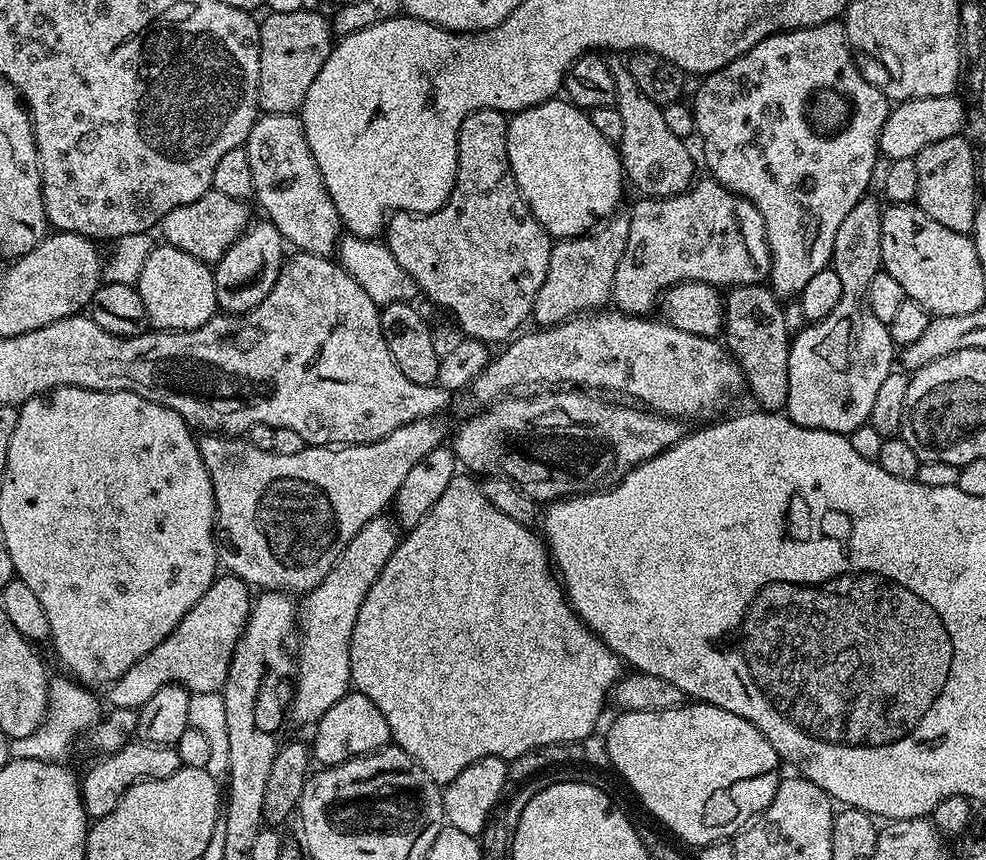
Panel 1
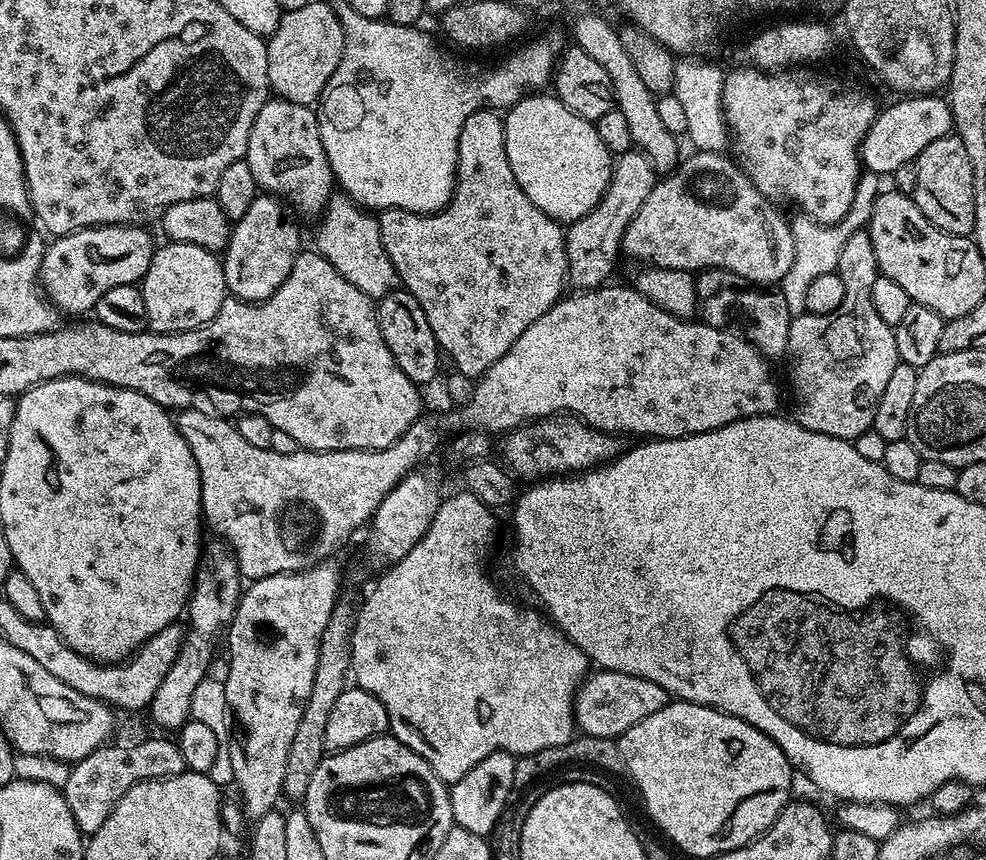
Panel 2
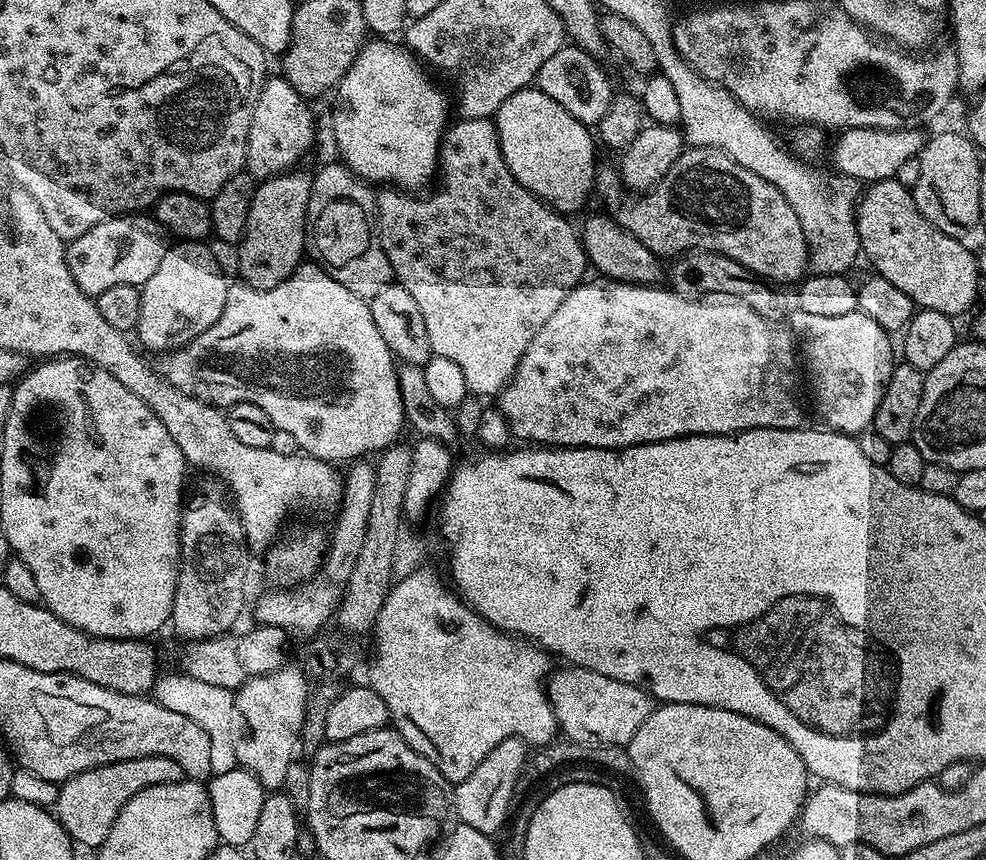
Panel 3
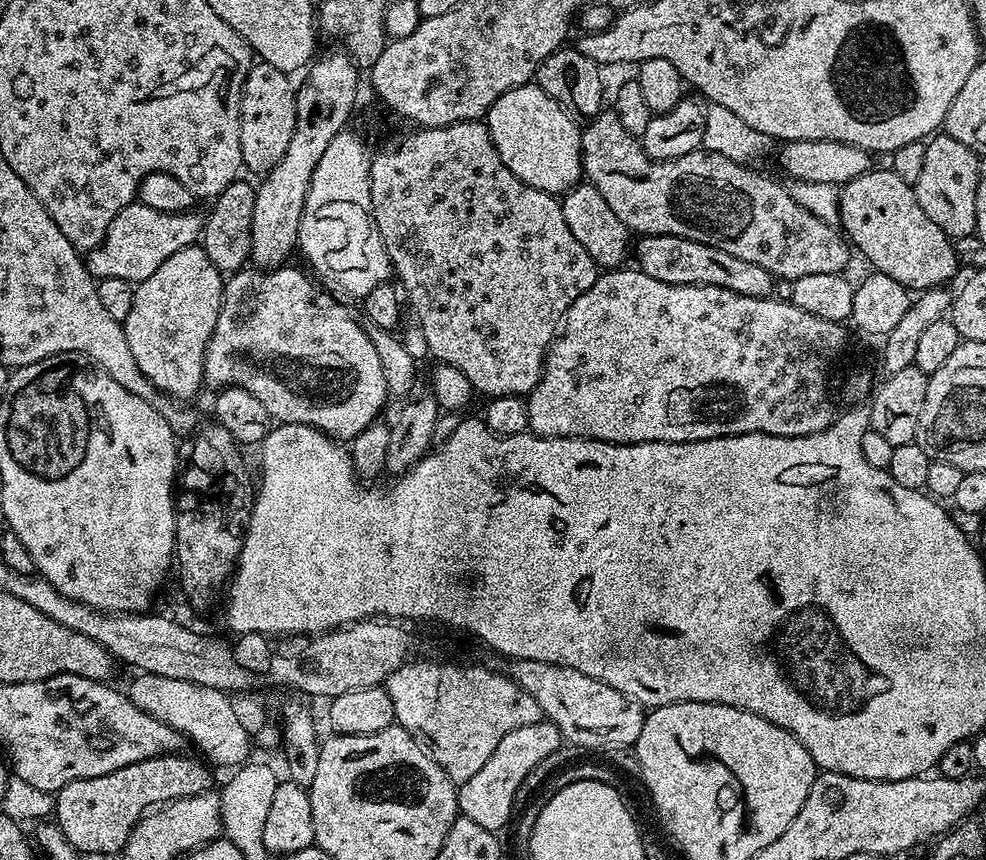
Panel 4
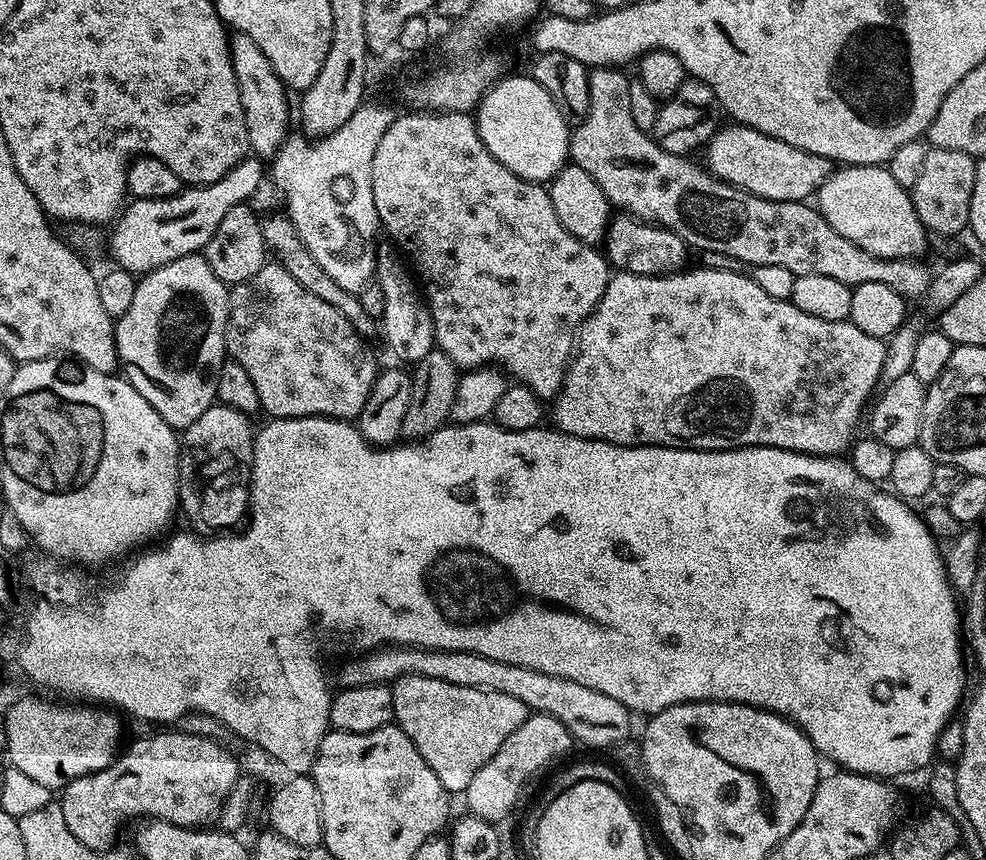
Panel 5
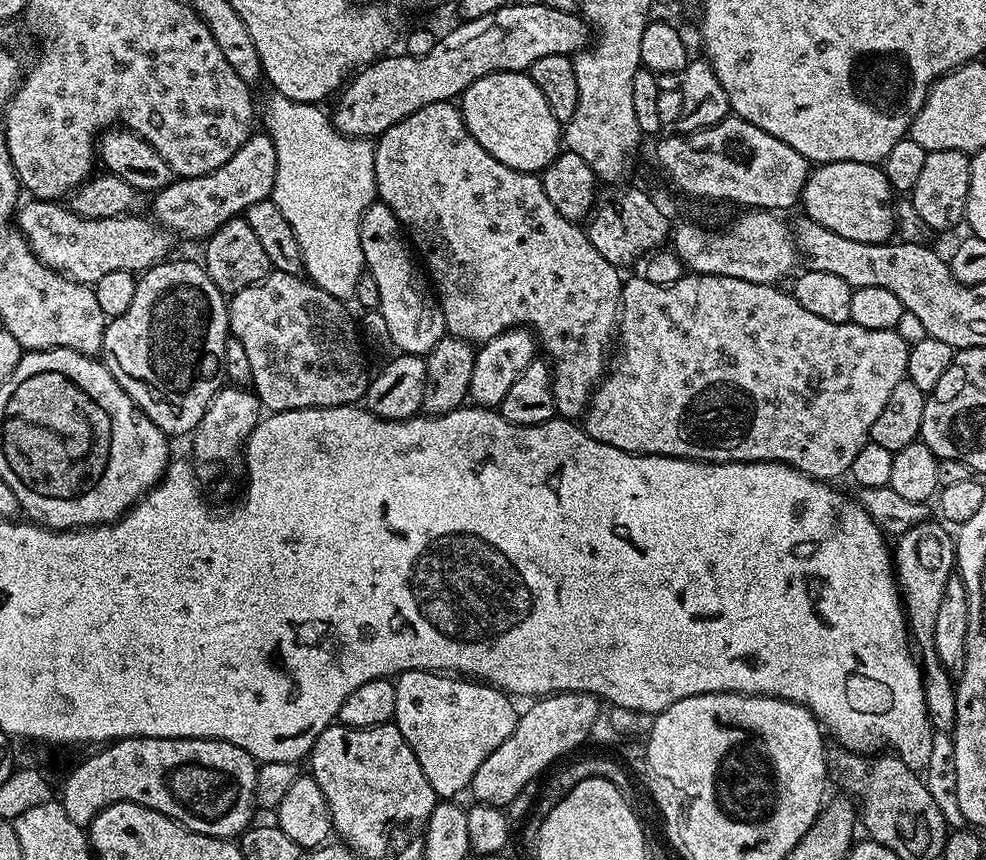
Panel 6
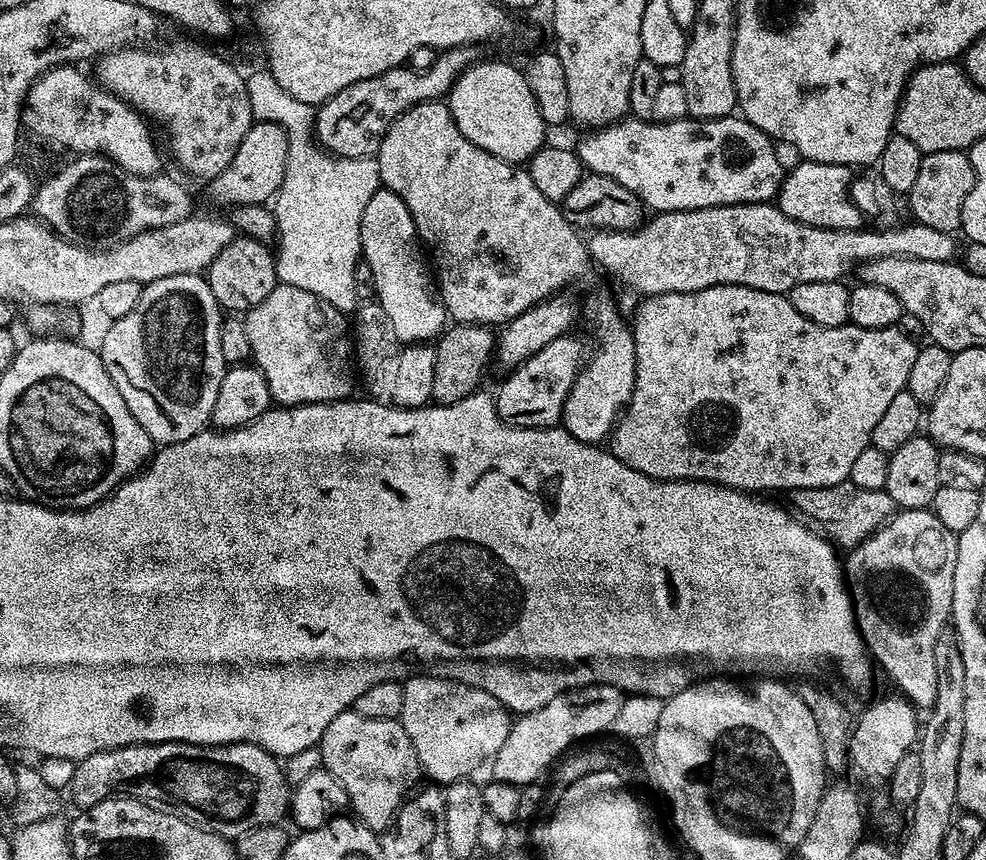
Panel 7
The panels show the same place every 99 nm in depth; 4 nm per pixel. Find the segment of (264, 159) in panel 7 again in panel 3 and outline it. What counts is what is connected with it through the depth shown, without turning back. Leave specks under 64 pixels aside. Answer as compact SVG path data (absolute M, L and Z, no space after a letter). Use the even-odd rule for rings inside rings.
M151 215L111 216L67 245L66 262L74 282L78 282L87 296L95 298L102 290L110 290L110 286L144 285L150 274L158 270L158 262L162 262L169 247L170 240L164 228Z

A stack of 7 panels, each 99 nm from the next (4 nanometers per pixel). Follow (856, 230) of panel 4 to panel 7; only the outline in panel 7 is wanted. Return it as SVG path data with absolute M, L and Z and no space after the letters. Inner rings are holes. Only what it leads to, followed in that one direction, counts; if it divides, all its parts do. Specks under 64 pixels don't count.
M801 159L796 169L789 171L780 183L778 207L782 214L803 224L834 230L850 230L861 227L862 215L848 193L854 172L847 164L823 164Z

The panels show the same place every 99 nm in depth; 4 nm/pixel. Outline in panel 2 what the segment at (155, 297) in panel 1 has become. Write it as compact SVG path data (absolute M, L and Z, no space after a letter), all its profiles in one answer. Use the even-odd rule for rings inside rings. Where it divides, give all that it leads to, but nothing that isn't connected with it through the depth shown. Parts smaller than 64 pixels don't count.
M164 242L152 254L152 261L139 285L146 302L148 328L154 332L185 332L201 328L218 314L228 287L224 265L217 253L193 244Z

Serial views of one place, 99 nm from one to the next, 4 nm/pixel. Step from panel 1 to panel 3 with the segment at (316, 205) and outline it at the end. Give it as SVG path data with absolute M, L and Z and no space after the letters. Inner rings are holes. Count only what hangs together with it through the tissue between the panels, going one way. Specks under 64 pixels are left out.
M282 76L269 77L259 92L247 134L245 169L253 179L268 179L293 169L314 142L314 120L305 97L298 95Z

